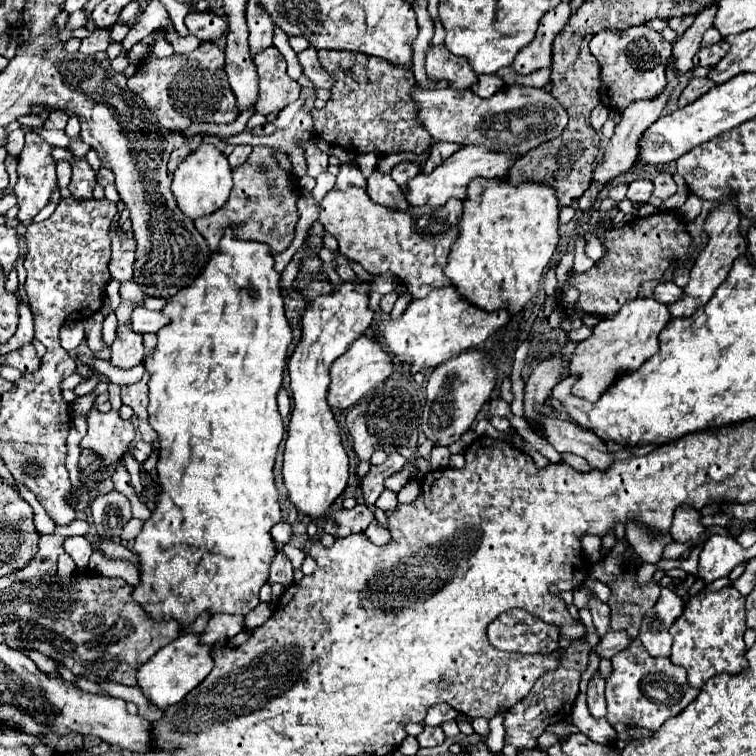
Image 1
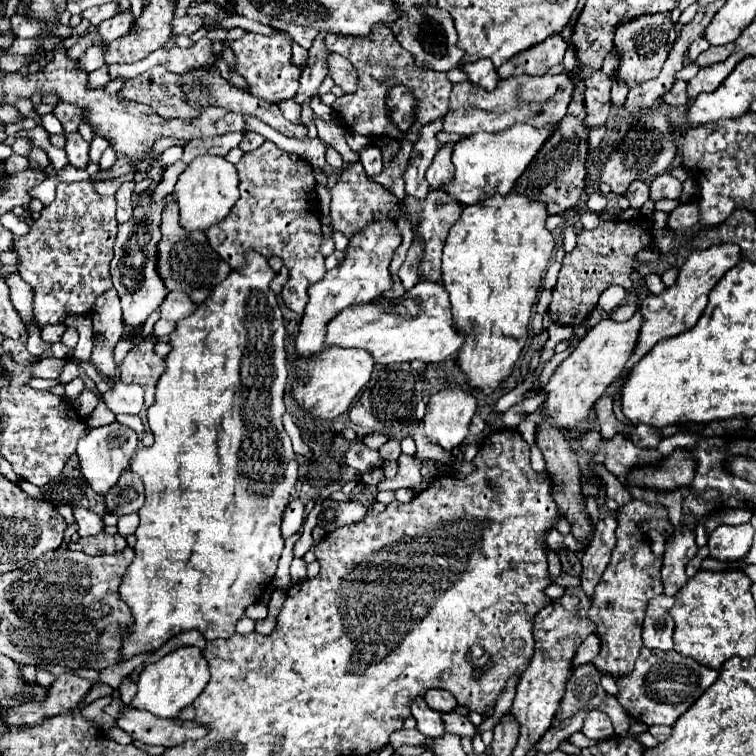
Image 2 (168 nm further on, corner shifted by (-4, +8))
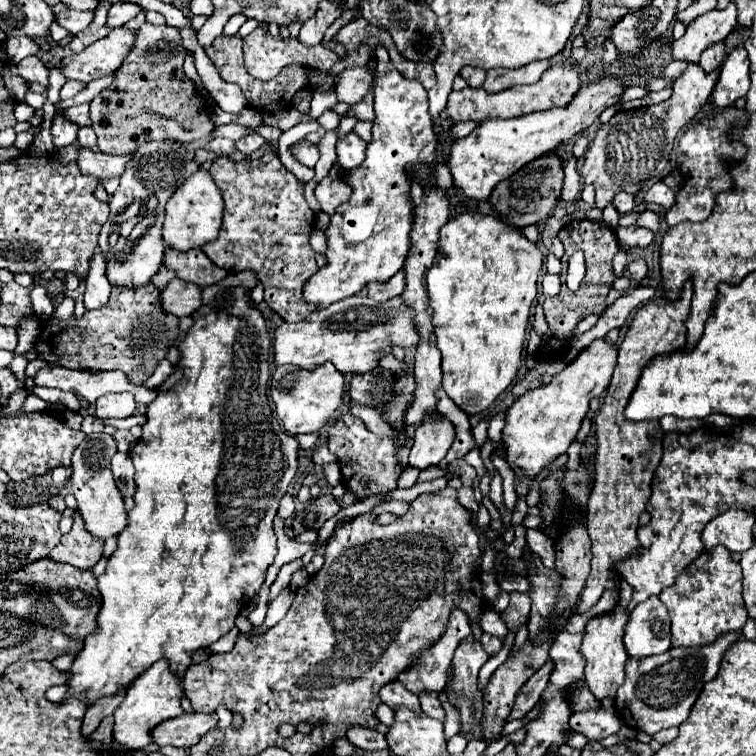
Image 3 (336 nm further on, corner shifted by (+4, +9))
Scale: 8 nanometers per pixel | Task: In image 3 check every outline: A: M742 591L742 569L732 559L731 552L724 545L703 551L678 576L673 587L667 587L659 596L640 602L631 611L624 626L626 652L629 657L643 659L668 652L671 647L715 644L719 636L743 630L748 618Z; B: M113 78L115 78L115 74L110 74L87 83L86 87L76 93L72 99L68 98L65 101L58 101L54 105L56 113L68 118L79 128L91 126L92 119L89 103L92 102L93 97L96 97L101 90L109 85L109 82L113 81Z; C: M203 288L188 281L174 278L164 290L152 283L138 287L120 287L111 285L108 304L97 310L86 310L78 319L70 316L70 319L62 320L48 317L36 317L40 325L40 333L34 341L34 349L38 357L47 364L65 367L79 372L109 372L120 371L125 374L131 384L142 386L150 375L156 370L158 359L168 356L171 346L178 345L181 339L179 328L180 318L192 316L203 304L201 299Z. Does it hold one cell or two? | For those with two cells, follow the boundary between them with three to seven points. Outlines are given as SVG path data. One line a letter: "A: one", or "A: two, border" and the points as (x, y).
A: two, border (659, 596), (658, 598), (666, 607), (670, 619), (670, 641), (673, 646)
B: two, border (88, 104), (84, 102), (72, 105), (63, 109), (61, 113)
C: two, border (161, 290), (160, 300), (162, 308), (179, 318)

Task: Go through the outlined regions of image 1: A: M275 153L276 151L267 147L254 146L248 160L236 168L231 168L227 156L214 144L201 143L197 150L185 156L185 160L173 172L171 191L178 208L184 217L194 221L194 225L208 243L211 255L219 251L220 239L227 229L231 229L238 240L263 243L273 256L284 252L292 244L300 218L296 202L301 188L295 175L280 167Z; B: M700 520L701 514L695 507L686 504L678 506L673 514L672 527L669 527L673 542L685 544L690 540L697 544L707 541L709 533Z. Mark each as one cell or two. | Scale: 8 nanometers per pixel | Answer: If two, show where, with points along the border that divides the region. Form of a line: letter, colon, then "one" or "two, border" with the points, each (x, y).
A: two, border (233, 168), (232, 186), (227, 201), (214, 212), (194, 221)
B: one

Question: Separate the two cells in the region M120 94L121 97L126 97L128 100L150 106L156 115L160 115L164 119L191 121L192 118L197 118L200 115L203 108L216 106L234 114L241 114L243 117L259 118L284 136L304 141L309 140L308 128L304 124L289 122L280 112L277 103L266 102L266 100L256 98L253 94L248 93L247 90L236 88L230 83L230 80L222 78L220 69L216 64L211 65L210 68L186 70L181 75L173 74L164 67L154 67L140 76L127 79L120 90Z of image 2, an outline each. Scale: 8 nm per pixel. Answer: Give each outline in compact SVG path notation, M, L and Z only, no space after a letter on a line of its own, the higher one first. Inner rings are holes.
M216 64L211 65L210 68L190 69L184 71L180 75L180 89L184 100L189 107L201 111L203 108L216 106L234 114L241 114L241 116L253 116L269 124L271 128L292 138L298 140L309 140L308 128L304 124L295 124L289 122L280 112L277 103L266 102L261 98L256 98L253 94L248 93L247 90L236 88L230 83L230 80L222 78L220 69Z
M154 67L147 72L127 79L120 90L121 97L144 103L164 119L191 121L200 111L189 107L180 89L180 75L164 67Z

